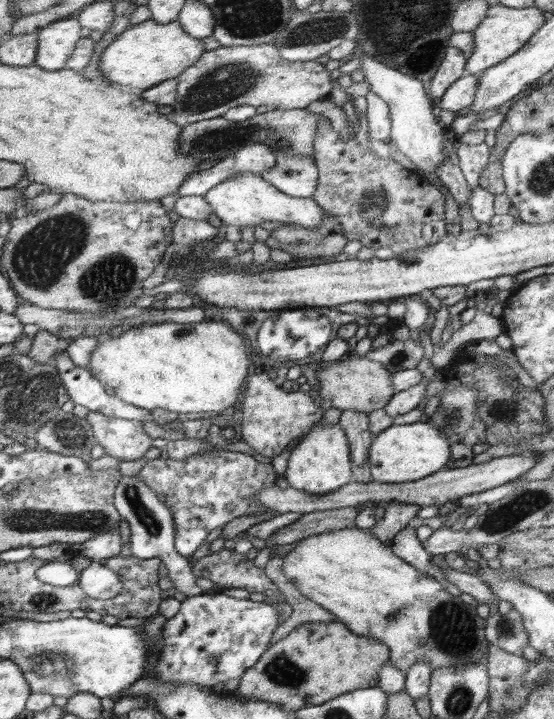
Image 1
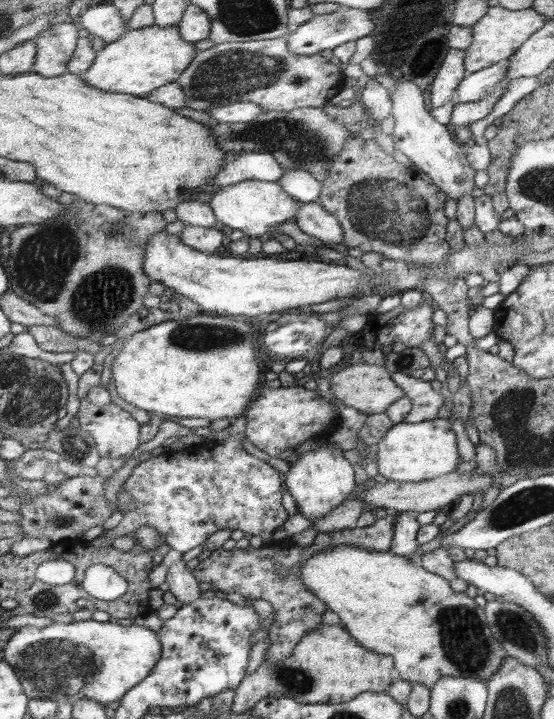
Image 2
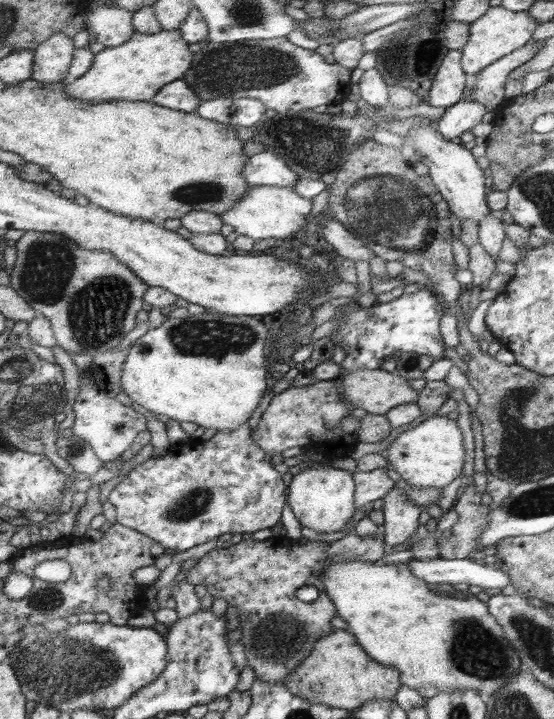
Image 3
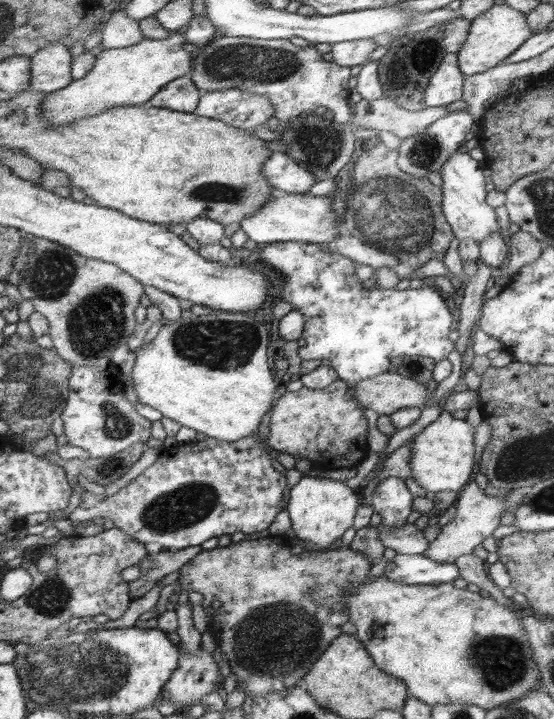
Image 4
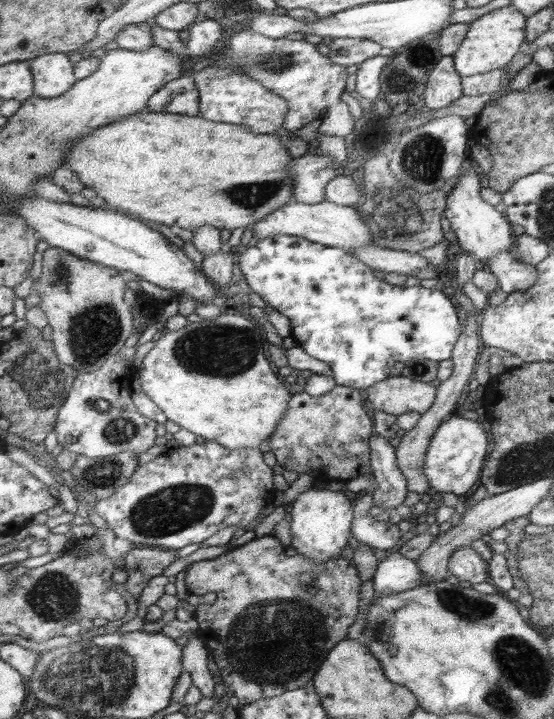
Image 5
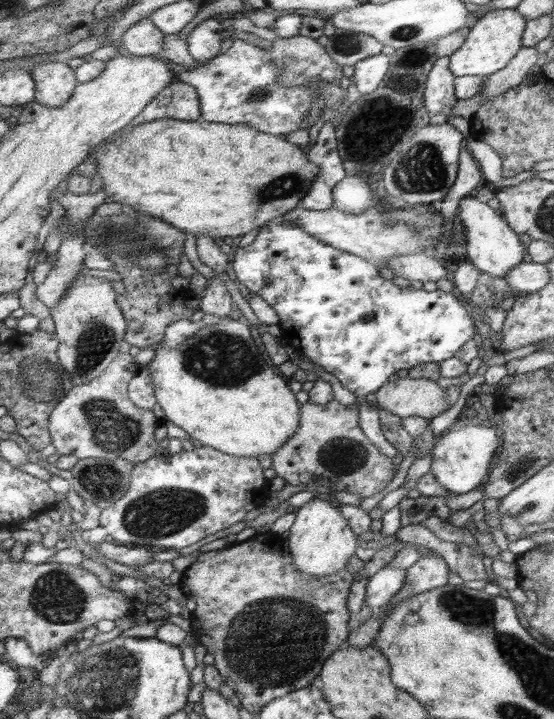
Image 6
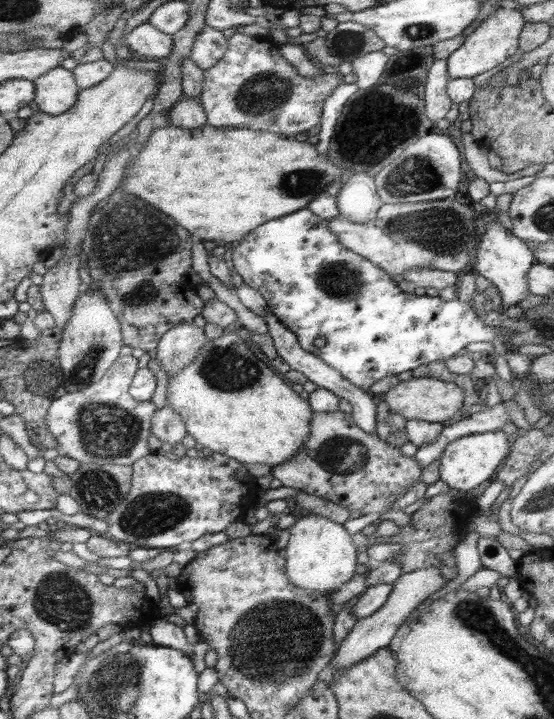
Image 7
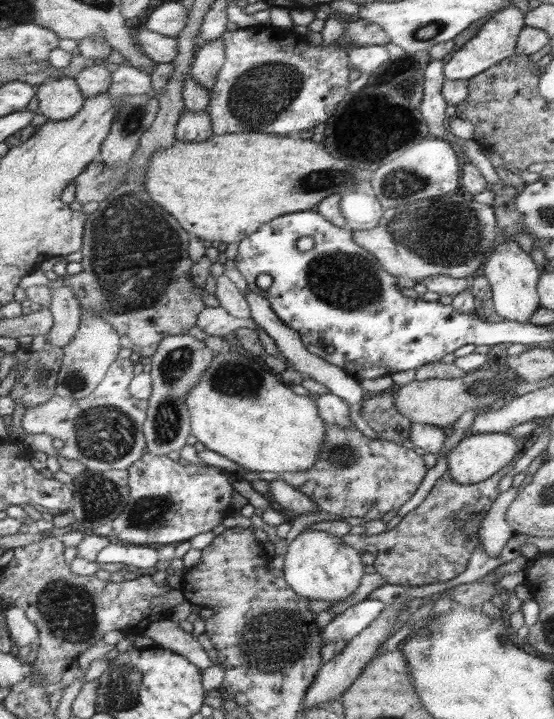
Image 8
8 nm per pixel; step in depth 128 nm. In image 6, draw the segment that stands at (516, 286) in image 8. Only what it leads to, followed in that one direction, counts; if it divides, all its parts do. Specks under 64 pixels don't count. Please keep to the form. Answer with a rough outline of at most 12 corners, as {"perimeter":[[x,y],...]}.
{"perimeter":[[473,194],[458,202],[466,256],[506,278],[527,246]]}

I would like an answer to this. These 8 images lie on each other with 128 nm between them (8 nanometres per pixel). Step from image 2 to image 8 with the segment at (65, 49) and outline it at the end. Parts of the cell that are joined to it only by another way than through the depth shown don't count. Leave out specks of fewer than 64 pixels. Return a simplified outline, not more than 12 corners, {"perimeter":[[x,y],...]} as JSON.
{"perimeter":[[50,70],[35,88],[38,112],[54,122],[86,101],[76,80]]}

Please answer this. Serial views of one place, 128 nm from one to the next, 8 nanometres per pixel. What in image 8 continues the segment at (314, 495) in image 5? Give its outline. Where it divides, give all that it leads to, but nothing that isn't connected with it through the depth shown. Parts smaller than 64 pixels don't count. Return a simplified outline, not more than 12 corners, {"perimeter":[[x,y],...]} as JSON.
{"perimeter":[[305,530],[280,560],[295,594],[342,601],[364,576],[360,550]]}

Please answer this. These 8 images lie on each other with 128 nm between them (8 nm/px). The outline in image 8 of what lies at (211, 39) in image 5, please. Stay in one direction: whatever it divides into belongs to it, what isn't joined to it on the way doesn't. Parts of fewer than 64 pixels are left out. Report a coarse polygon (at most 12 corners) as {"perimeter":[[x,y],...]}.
{"perimeter":[[220,37],[201,44],[190,78],[211,90],[226,62]]}

